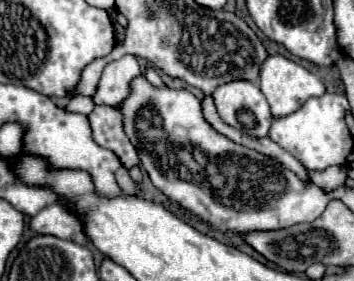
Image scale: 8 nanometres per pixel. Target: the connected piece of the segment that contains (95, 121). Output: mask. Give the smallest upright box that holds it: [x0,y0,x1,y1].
[87,106,139,168]

